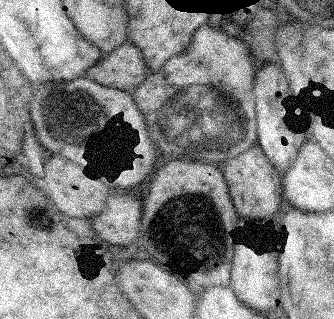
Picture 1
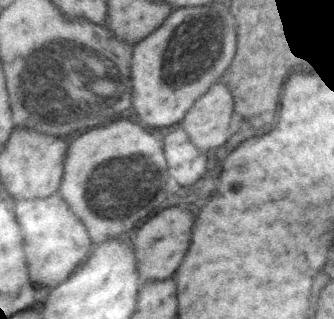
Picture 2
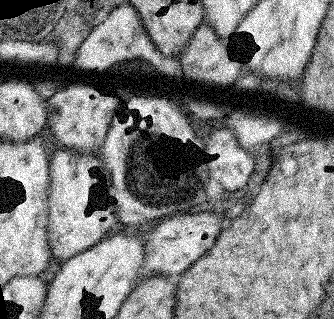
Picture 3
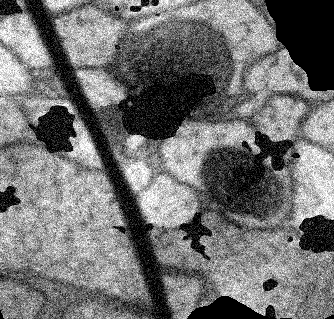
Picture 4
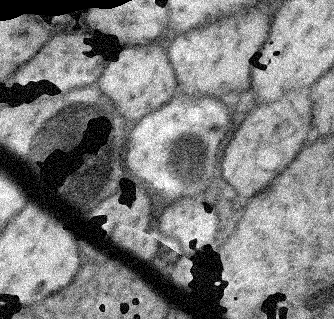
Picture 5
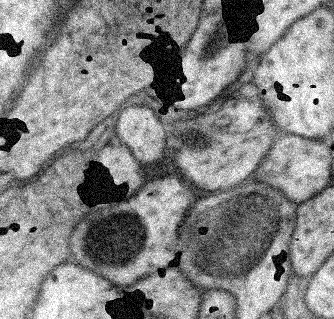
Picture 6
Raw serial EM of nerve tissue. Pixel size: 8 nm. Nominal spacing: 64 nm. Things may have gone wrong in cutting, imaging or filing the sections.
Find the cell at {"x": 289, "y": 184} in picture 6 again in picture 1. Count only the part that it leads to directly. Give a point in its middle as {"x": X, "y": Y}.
{"x": 253, "y": 183}

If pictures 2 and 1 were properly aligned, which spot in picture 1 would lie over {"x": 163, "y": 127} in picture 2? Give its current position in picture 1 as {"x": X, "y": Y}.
{"x": 139, "y": 187}

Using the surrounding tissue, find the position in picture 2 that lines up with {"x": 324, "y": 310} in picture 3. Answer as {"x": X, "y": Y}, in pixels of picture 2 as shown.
{"x": 322, "y": 266}

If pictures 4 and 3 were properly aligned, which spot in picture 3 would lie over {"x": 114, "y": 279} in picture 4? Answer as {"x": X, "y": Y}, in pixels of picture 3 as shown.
{"x": 314, "y": 247}

